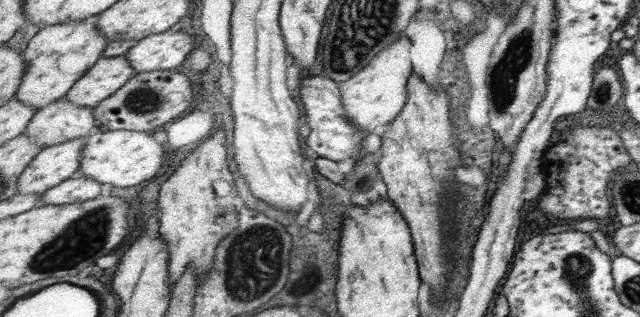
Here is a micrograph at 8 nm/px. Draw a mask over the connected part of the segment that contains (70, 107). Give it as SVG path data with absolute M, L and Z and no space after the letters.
M60 98L37 110L25 134L47 148L78 137L86 137L95 126L94 108Z

